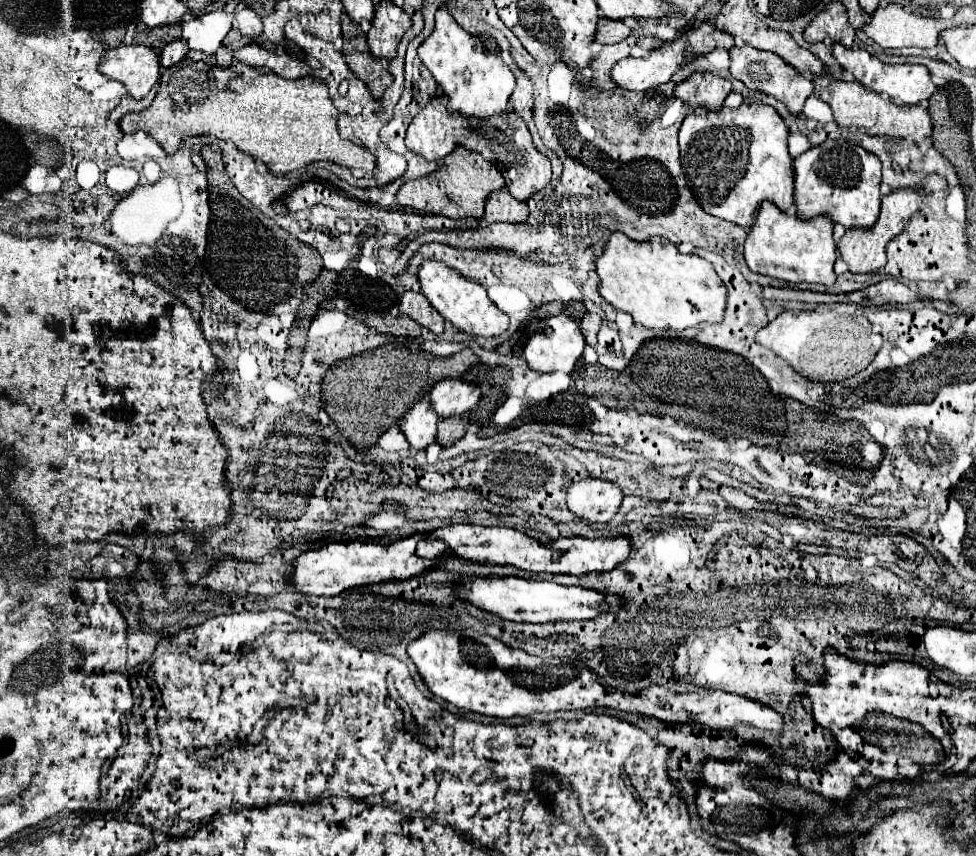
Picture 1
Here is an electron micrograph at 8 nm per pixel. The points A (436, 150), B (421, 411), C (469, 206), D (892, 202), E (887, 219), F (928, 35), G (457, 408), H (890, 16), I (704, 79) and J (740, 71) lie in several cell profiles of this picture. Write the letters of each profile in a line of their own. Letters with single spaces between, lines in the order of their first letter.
A
B
C
D E
F H
G
I
J

